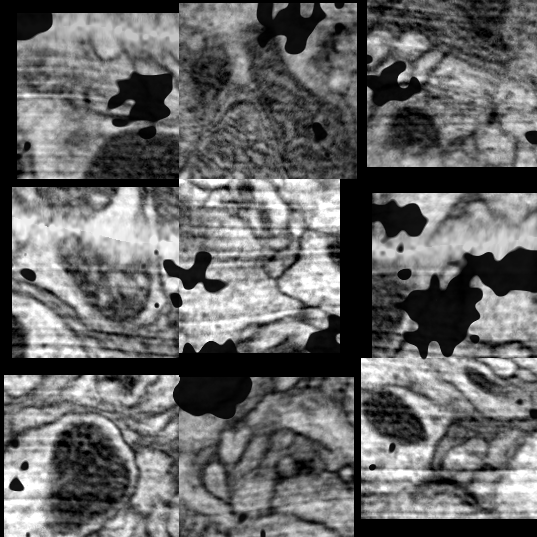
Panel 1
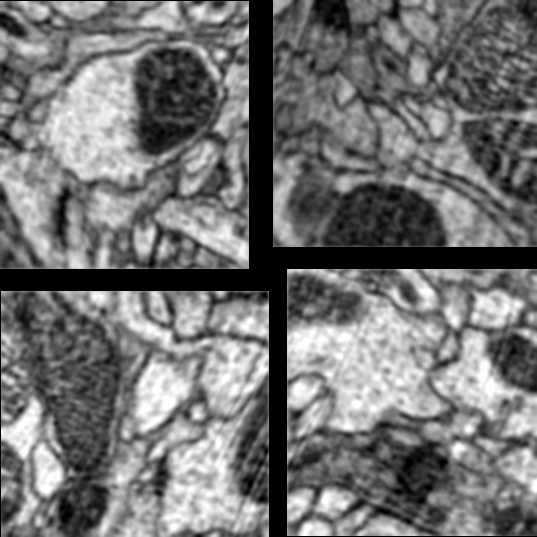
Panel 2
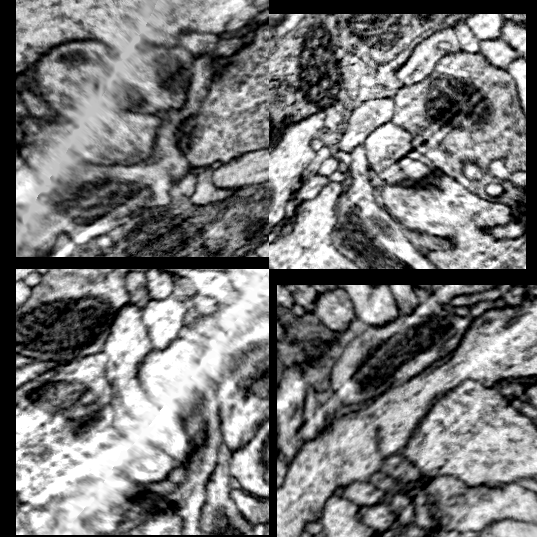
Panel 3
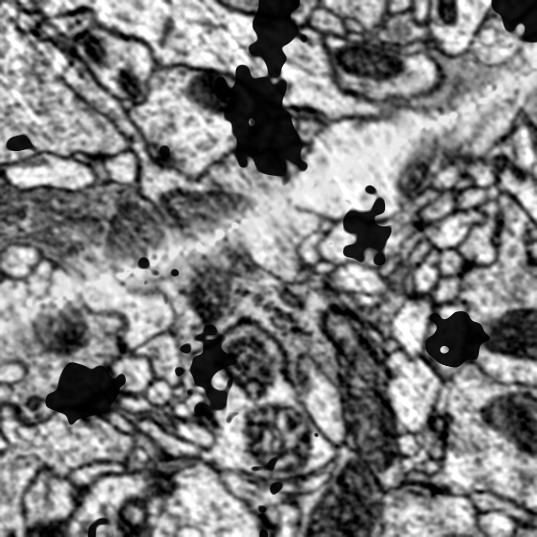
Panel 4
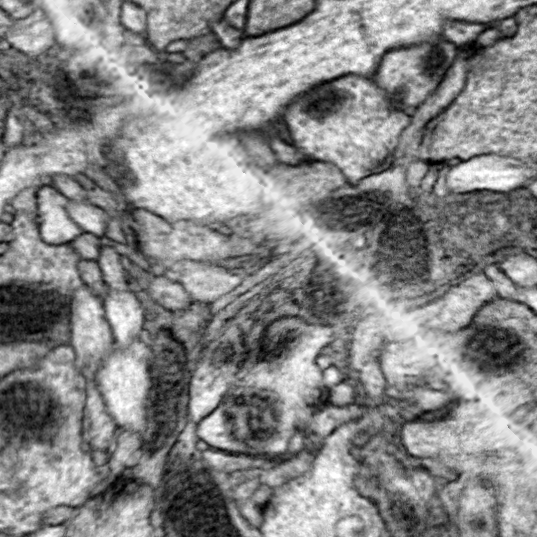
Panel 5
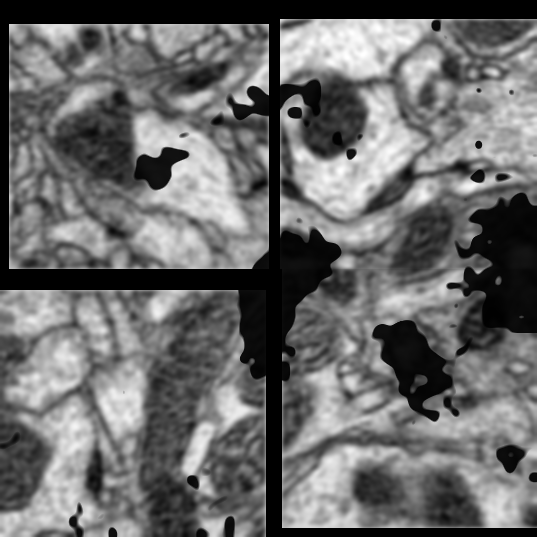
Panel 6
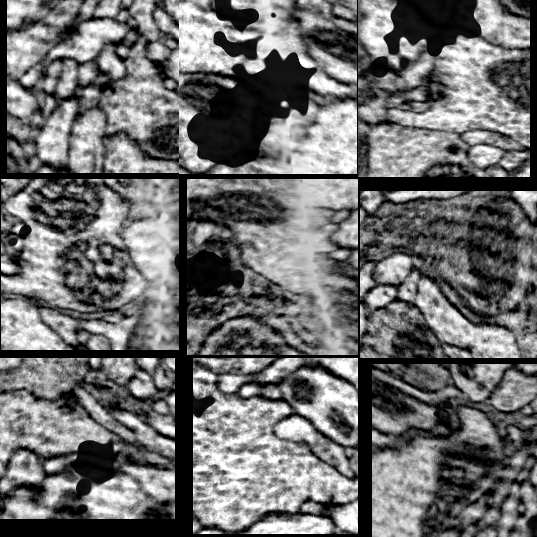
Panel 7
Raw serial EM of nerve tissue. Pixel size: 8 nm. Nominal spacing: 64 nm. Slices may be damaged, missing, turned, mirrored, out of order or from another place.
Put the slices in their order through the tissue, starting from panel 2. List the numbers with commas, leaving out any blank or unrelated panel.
2, 1, 6, 7, 4, 5, 3

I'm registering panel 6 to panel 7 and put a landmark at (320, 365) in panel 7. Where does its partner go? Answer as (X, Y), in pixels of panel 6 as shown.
(427, 51)

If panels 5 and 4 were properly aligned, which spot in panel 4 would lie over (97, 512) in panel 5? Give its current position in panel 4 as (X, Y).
(439, 508)

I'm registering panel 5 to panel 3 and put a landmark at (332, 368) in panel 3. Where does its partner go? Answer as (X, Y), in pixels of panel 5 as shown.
(30, 88)

